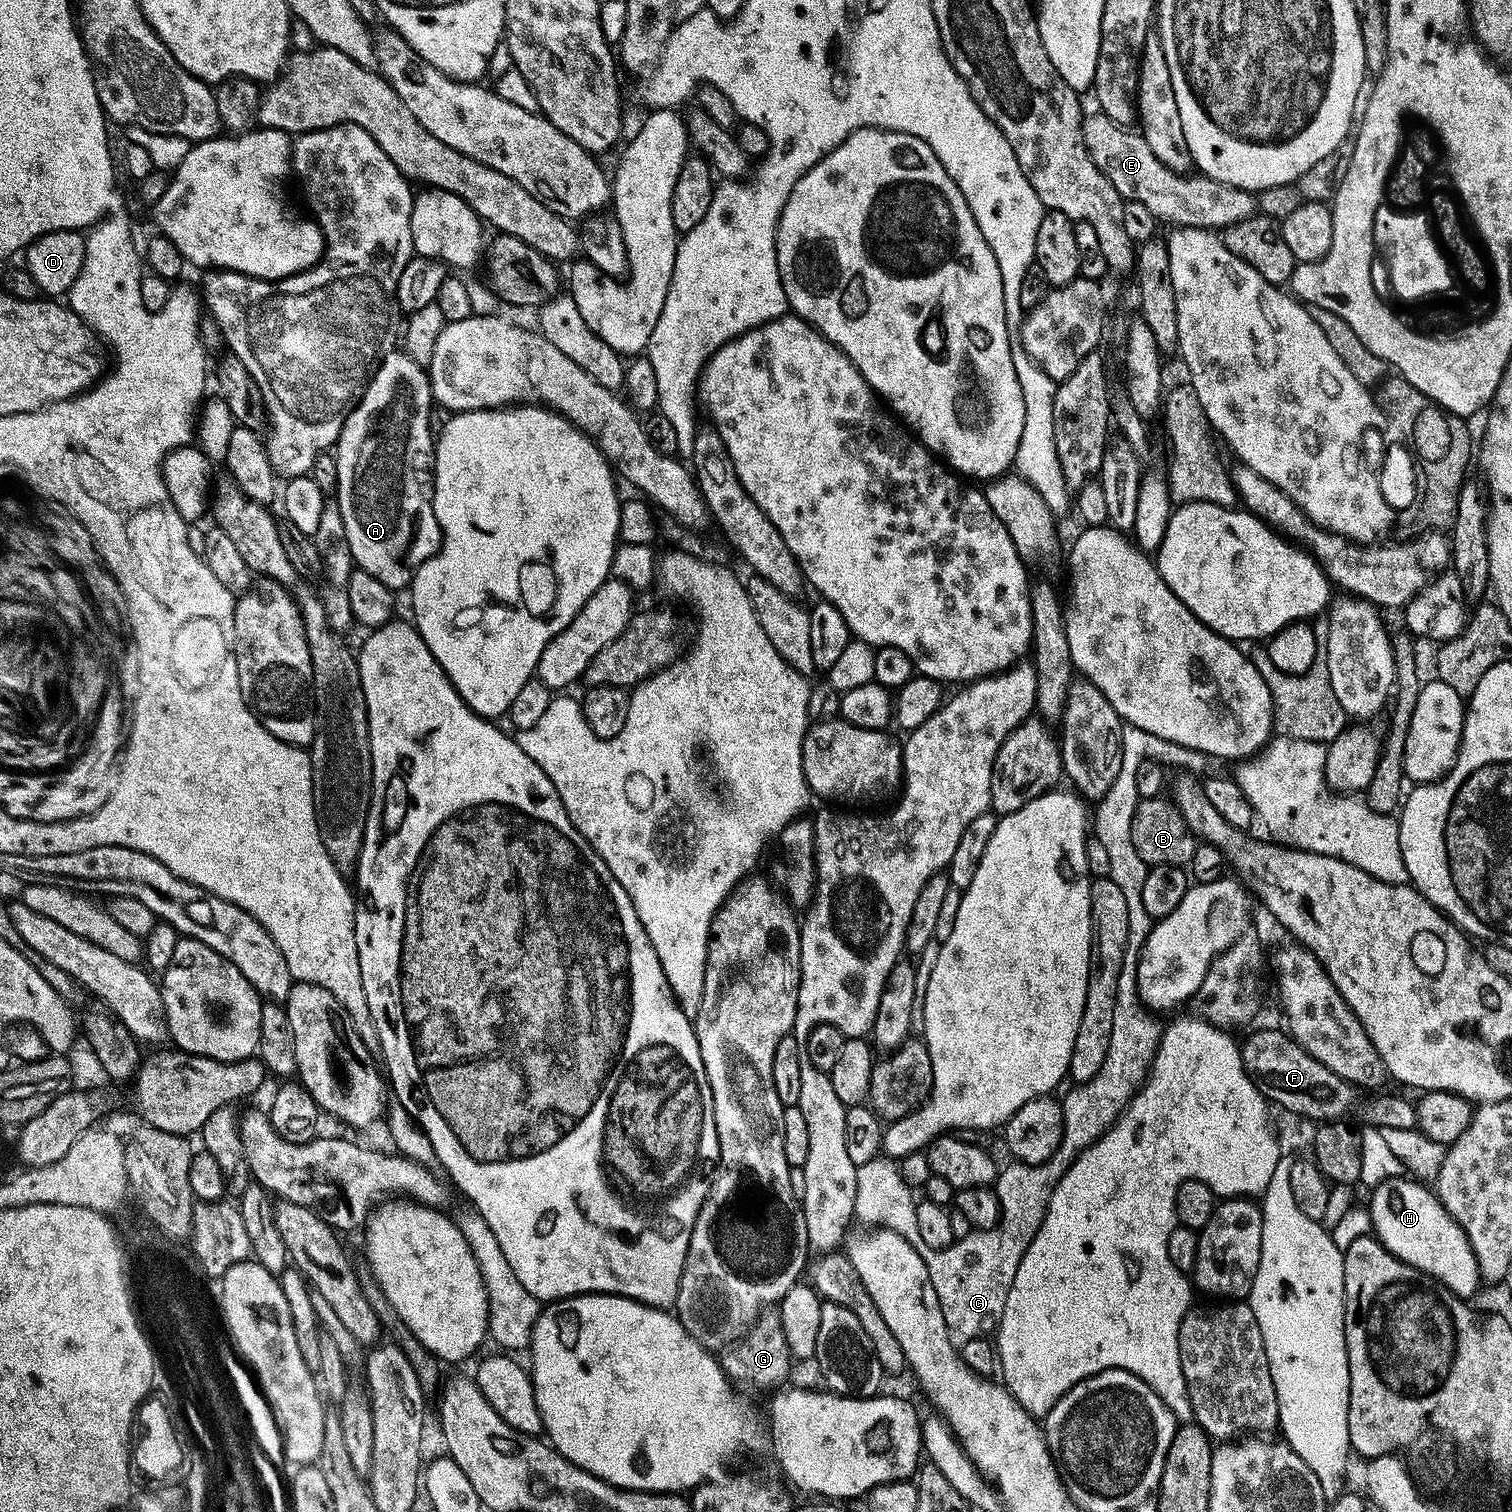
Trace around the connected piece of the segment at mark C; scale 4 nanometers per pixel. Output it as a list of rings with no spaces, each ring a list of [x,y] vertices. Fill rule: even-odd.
[[[1120,979],[1110,1050],[1098,1074],[1094,1074],[1094,1078],[1084,1084],[1072,1086],[1062,1096],[1064,1136],[1060,1139],[1059,1150],[1050,1159],[1044,1164],[1011,1162],[1005,1168],[1003,1165],[994,1185],[995,1194],[1000,1200],[1001,1214],[1000,1222],[994,1228],[969,1231],[969,1236],[961,1240],[959,1237],[949,1248],[928,1248],[926,1242],[922,1242],[922,1234],[918,1234],[917,1201],[912,1200],[913,1189],[902,1178],[899,1163],[875,1158],[857,1167],[855,1219],[862,1220],[866,1226],[892,1228],[902,1234],[910,1246],[920,1251],[949,1329],[957,1337],[967,1337],[970,1330],[977,1336],[987,1337],[999,1328],[1002,1310],[1006,1306],[1006,1294],[1010,1294],[1018,1262],[1022,1262],[1022,1254],[1046,1214],[1050,1190],[1064,1177],[1064,1171],[1080,1153],[1085,1152],[1103,1132],[1107,1132],[1144,1083],[1162,1035],[1162,1024],[1155,1019],[1159,1020],[1146,1007],[1135,979]]]

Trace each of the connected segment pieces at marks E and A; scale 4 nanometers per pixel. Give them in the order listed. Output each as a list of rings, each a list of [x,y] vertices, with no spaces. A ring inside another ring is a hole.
[[[1088,114],[1084,118],[1082,138],[1086,142],[1086,150],[1090,158],[1094,158],[1094,166],[1102,170],[1125,201],[1144,204],[1150,215],[1165,220],[1168,226],[1181,228],[1223,230],[1230,224],[1257,215],[1257,197],[1248,189],[1235,188],[1203,174],[1184,175],[1168,169],[1154,156],[1139,131],[1116,124],[1106,115],[1095,115]]]
[[[404,350],[385,351],[334,445],[337,464],[334,503],[340,508],[346,526],[346,538],[350,542],[355,567],[378,578],[391,590],[409,587],[410,568],[408,572],[407,566],[400,561],[400,555],[412,536],[412,519],[423,508],[425,511],[430,500],[434,479],[434,428],[432,432],[432,420],[428,415],[432,408],[432,383],[428,381],[425,367]]]

